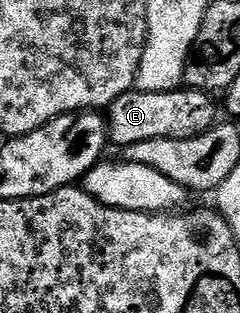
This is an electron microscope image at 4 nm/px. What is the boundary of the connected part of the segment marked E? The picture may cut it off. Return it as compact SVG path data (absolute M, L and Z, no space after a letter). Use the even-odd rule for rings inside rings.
M185 86L171 92L132 91L120 94L108 109L108 140L111 145L119 144L119 149L136 146L136 142L152 142L156 138L187 140L204 134L219 123L215 97L209 92L201 92Z

